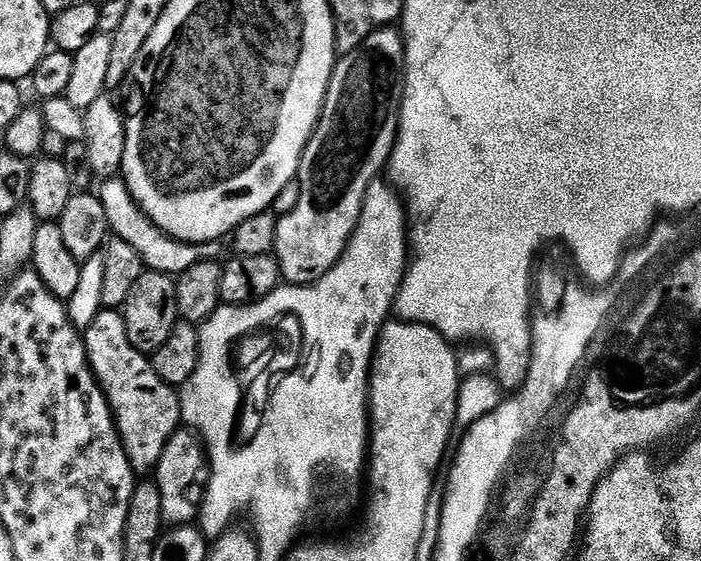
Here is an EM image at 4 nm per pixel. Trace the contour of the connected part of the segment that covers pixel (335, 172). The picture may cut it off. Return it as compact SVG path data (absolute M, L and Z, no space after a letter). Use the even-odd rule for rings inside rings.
M395 27L378 29L362 46L337 59L324 112L304 151L302 172L308 175L304 189L296 205L276 222L274 255L288 284L316 283L348 249L370 182L389 163L400 129L403 101L404 37ZM360 136L368 136L365 148L360 148Z

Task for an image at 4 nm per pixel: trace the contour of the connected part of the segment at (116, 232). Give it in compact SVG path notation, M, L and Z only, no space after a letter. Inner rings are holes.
M108 178L103 182L105 184L98 189L98 195L106 210L111 235L122 242L130 242L130 246L134 246L134 250L140 255L140 261L144 263L147 271L161 272L167 276L179 278L196 263L216 260L220 256L218 255L221 247L219 243L191 244L174 238L169 232L163 232L138 206L138 202L130 194L128 183L123 178Z

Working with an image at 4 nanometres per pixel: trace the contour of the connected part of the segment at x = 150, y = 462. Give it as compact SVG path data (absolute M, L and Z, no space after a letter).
M103 310L90 326L83 329L84 345L88 351L88 361L100 387L108 395L108 404L112 407L112 415L116 418L116 428L124 443L126 454L137 473L148 474L156 468L163 458L171 438L182 424L182 400L177 389L168 384L152 369L152 361L130 342L130 334L126 328L123 311Z

